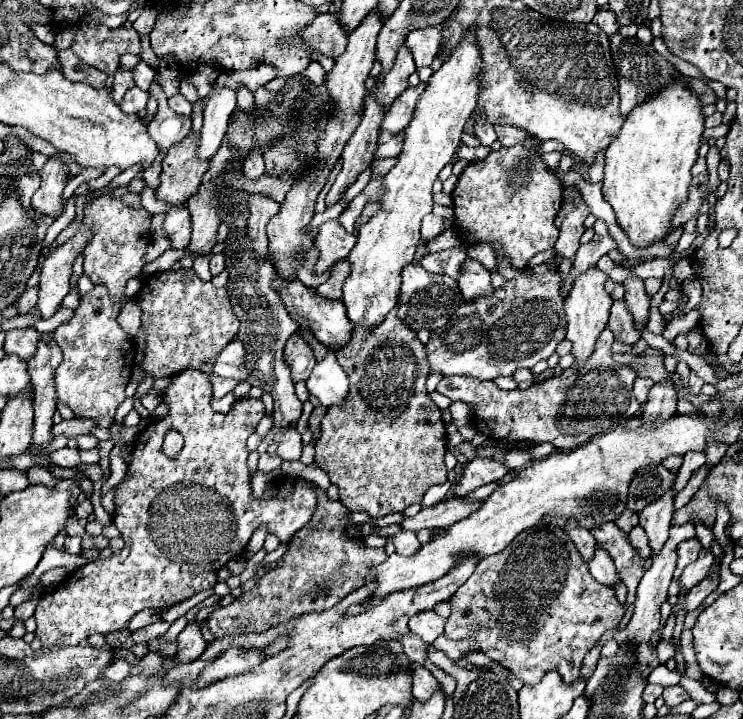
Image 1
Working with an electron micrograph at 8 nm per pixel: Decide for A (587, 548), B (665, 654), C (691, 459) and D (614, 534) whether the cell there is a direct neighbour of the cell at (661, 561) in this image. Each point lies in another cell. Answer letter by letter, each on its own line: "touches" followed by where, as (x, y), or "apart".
A: apart
B: touches (657, 654)
C: apart
D: touches (633, 603)

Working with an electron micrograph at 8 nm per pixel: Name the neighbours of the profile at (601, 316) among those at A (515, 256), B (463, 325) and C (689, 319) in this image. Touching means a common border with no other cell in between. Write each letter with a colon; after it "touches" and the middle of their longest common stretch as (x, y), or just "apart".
A: apart
B: touches (564, 319)
C: apart

